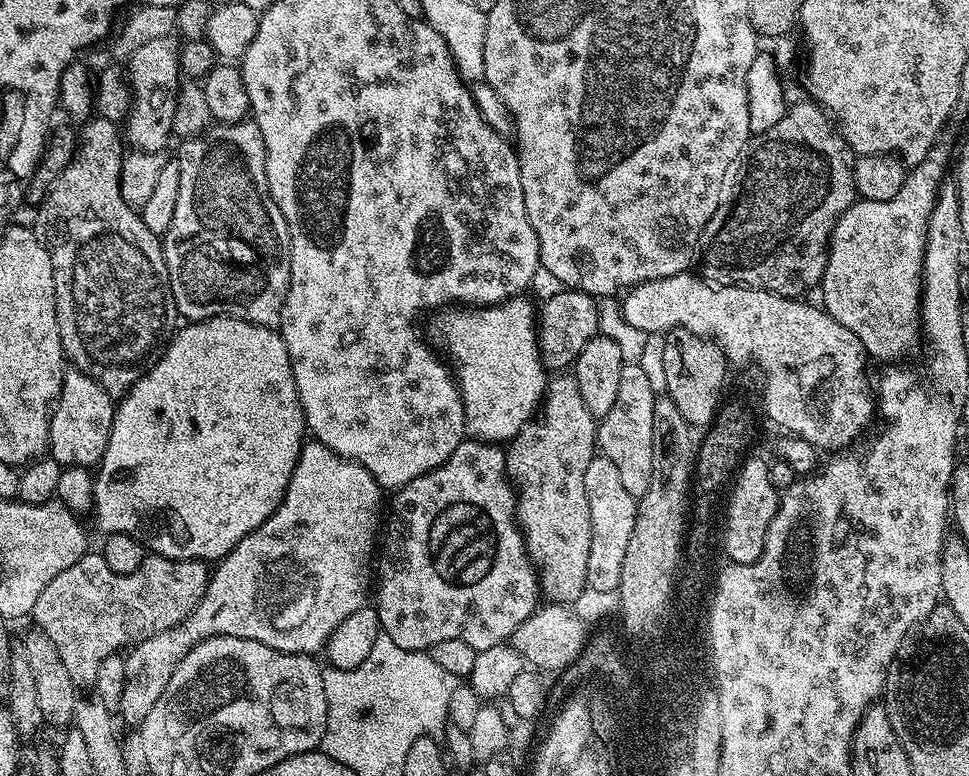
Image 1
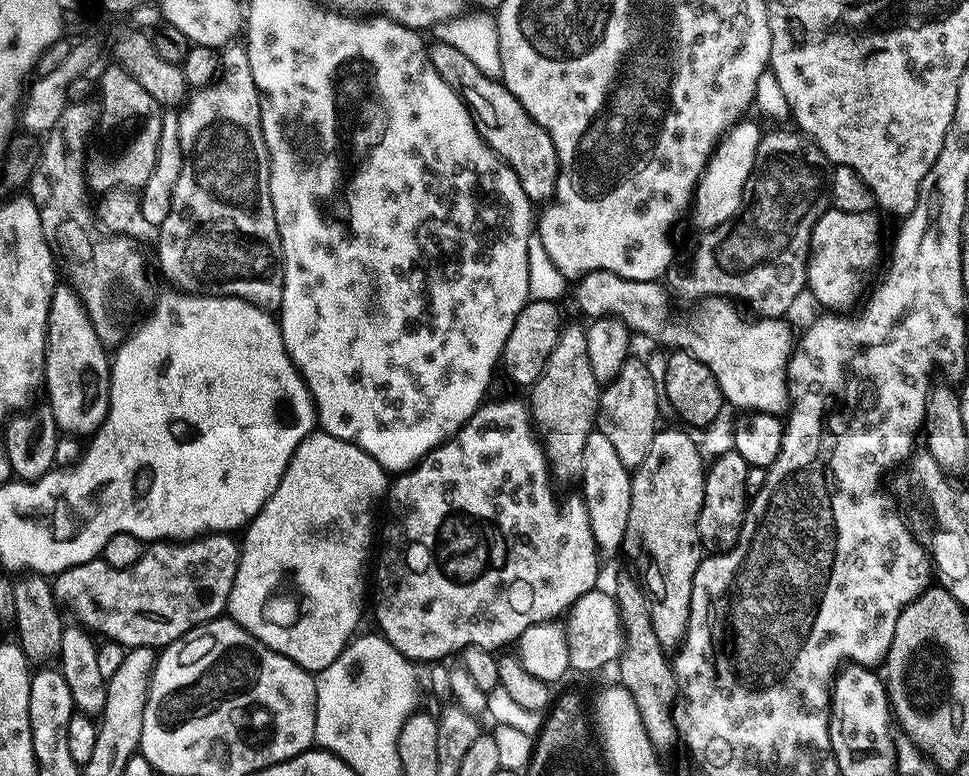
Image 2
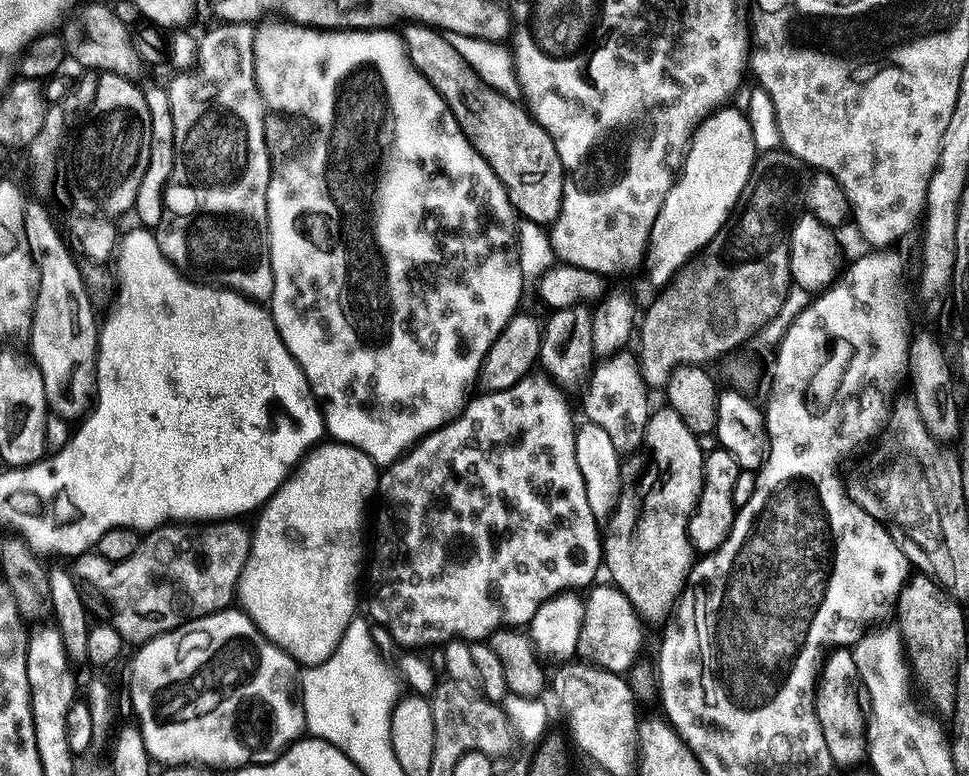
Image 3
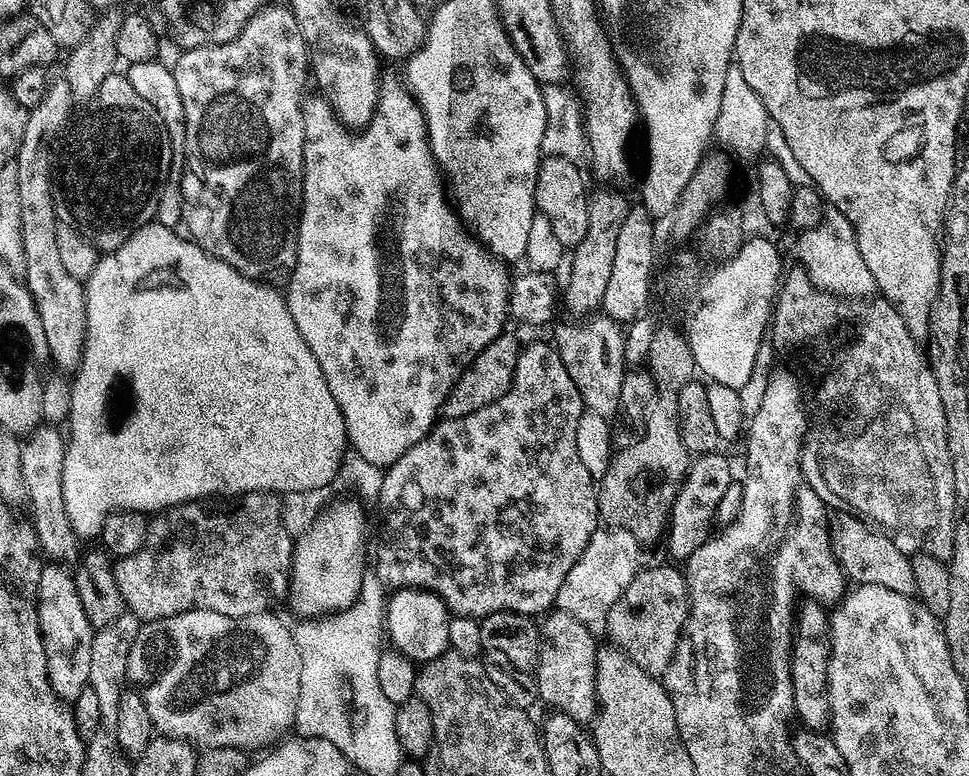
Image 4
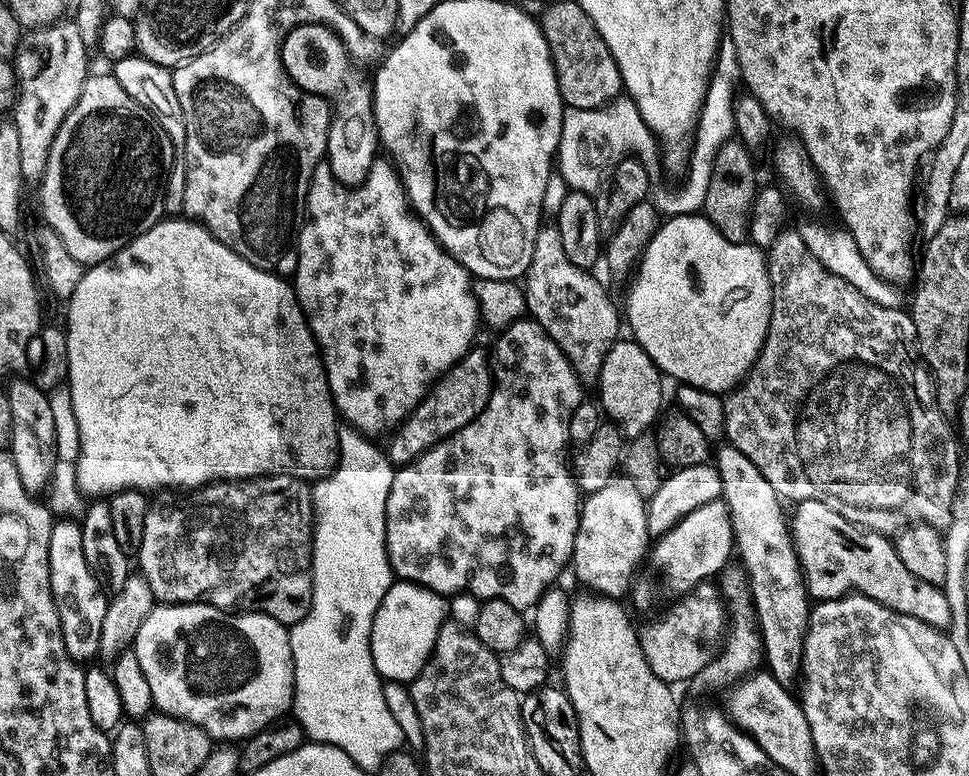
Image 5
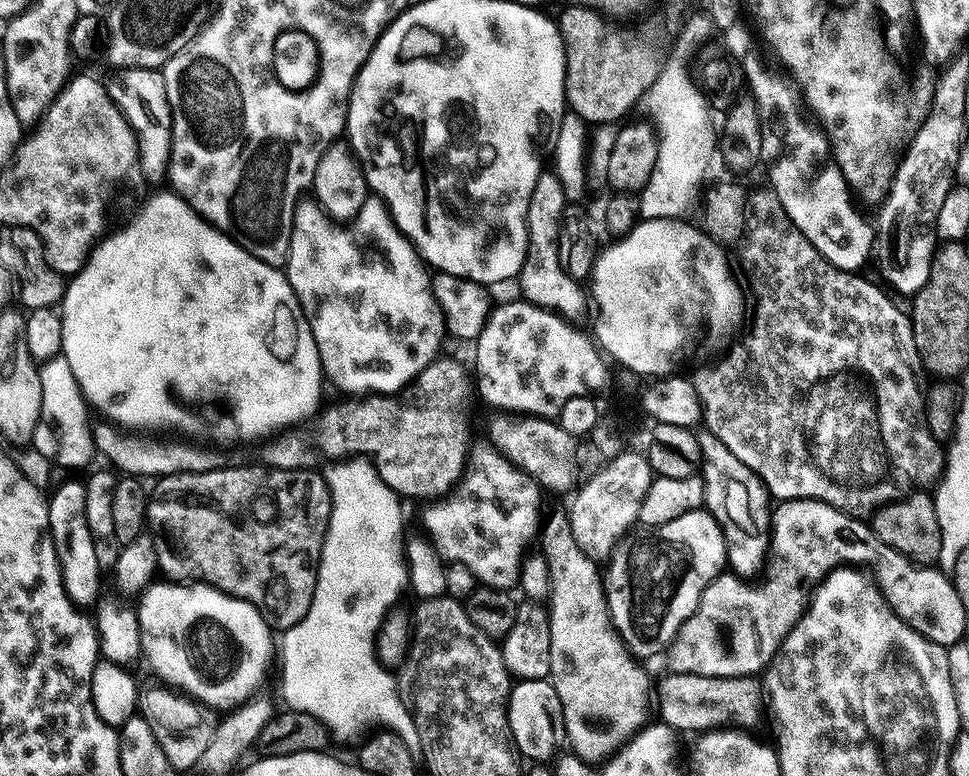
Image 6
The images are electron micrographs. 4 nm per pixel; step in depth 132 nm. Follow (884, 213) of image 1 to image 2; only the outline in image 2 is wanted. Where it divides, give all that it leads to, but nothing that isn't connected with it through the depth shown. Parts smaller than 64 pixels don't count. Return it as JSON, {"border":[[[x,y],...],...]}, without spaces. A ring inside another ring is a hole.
{"border":[[[829,210],[818,218],[812,231],[808,258],[807,291],[824,310],[848,310],[860,295],[865,295],[868,275],[880,260],[880,220],[877,213],[844,213]]]}

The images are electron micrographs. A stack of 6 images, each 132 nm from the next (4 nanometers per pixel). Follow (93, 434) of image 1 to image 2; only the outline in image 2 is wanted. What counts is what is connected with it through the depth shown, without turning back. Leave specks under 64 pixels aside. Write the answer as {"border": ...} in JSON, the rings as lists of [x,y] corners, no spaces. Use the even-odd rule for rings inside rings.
{"border":[[[57,286],[52,291],[52,301],[50,302],[50,314],[48,315],[48,333],[46,334],[46,350],[44,351],[44,383],[43,387],[48,388],[48,401],[46,401],[47,407],[50,409],[52,416],[56,420],[57,429],[61,433],[74,436],[77,438],[90,438],[95,432],[100,429],[102,422],[108,417],[108,395],[110,394],[110,382],[112,381],[112,370],[110,367],[109,353],[104,353],[106,348],[105,343],[101,341],[96,334],[94,334],[94,328],[90,326],[90,320],[86,314],[84,307],[82,306],[79,298],[76,297],[76,293],[67,286]]]}

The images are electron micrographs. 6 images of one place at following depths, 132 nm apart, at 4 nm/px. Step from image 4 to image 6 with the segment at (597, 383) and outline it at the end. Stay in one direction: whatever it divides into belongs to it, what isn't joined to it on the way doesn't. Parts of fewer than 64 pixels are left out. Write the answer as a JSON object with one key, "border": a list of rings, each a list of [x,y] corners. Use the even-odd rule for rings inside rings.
{"border":[[[552,170],[541,171],[538,182],[534,182],[534,194],[530,194],[530,210],[526,216],[526,226],[528,227],[528,249],[524,265],[518,277],[520,284],[519,295],[530,304],[536,304],[539,308],[546,308],[556,313],[557,316],[564,317],[569,322],[580,322],[584,315],[590,310],[590,296],[585,285],[574,279],[560,264],[560,225],[564,218],[566,207],[566,195],[563,192],[562,182],[556,177]]]}

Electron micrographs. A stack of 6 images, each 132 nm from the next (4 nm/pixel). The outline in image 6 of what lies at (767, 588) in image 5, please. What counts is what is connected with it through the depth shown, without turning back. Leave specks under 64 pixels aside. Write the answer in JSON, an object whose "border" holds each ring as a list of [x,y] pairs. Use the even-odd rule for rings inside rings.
{"border":[[[707,430],[699,433],[700,437],[700,458],[702,461],[702,475],[704,477],[704,502],[703,507],[718,522],[718,526],[724,535],[724,545],[728,551],[727,567],[735,575],[741,578],[753,578],[765,571],[766,561],[770,555],[772,543],[772,510],[773,505],[768,504],[770,493],[763,481],[756,476],[754,470],[750,470],[741,459],[736,458],[722,444],[714,434]]]}

